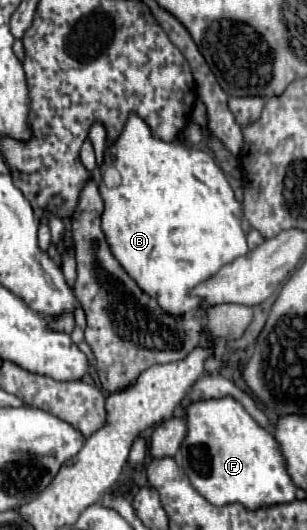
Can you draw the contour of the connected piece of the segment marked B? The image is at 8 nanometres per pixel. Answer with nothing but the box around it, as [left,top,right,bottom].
[100,113,248,315]

